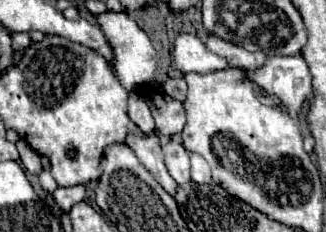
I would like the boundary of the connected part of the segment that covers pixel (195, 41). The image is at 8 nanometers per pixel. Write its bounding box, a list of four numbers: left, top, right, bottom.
[173,33,229,73]

